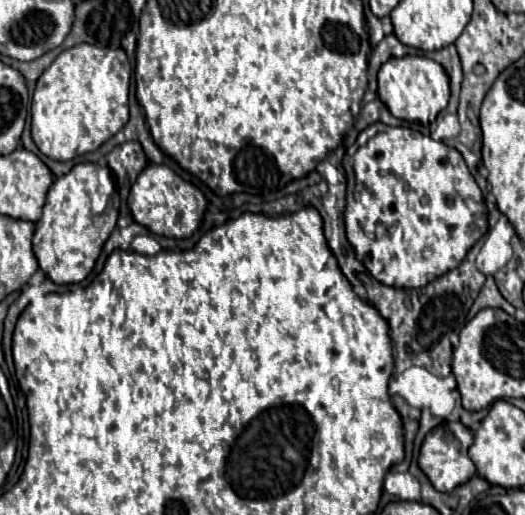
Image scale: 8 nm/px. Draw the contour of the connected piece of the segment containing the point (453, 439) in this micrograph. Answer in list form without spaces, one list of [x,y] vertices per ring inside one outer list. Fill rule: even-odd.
[[[443,422],[425,436],[421,452],[419,452],[419,466],[429,476],[435,490],[451,492],[455,486],[465,484],[469,478],[477,474],[475,464],[467,456],[467,450],[471,444],[473,444],[473,434],[461,422]]]

